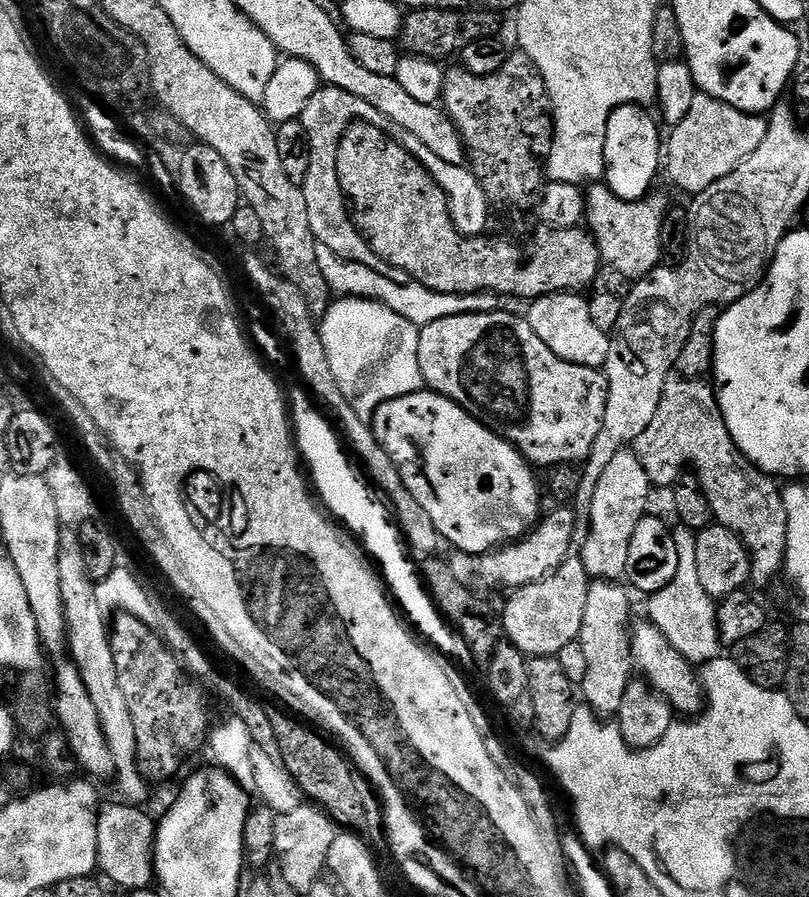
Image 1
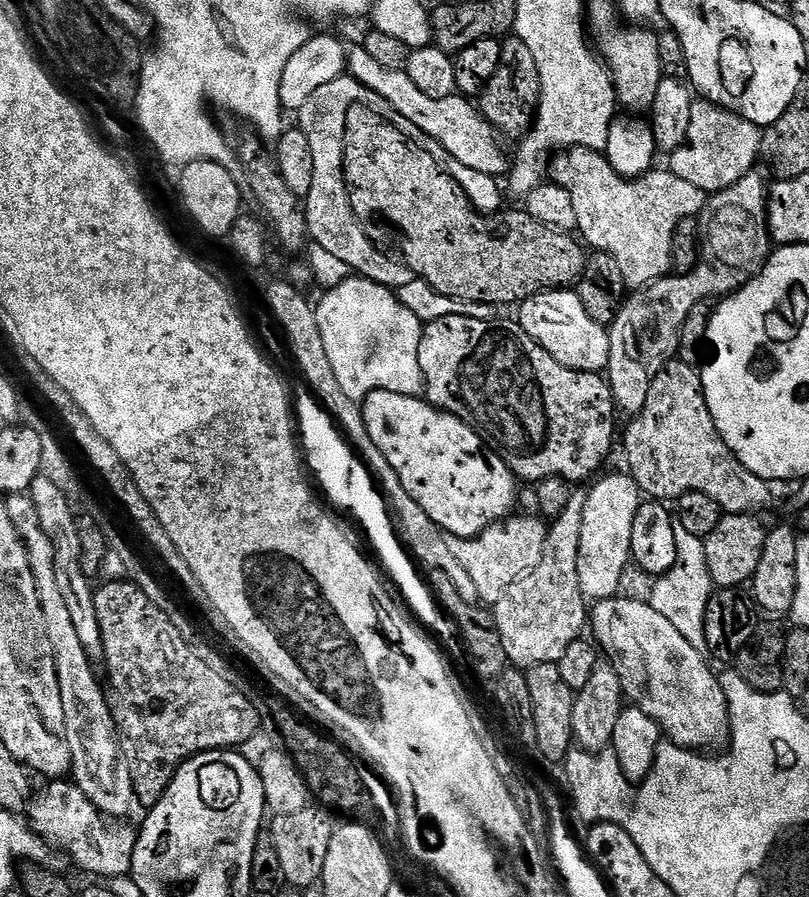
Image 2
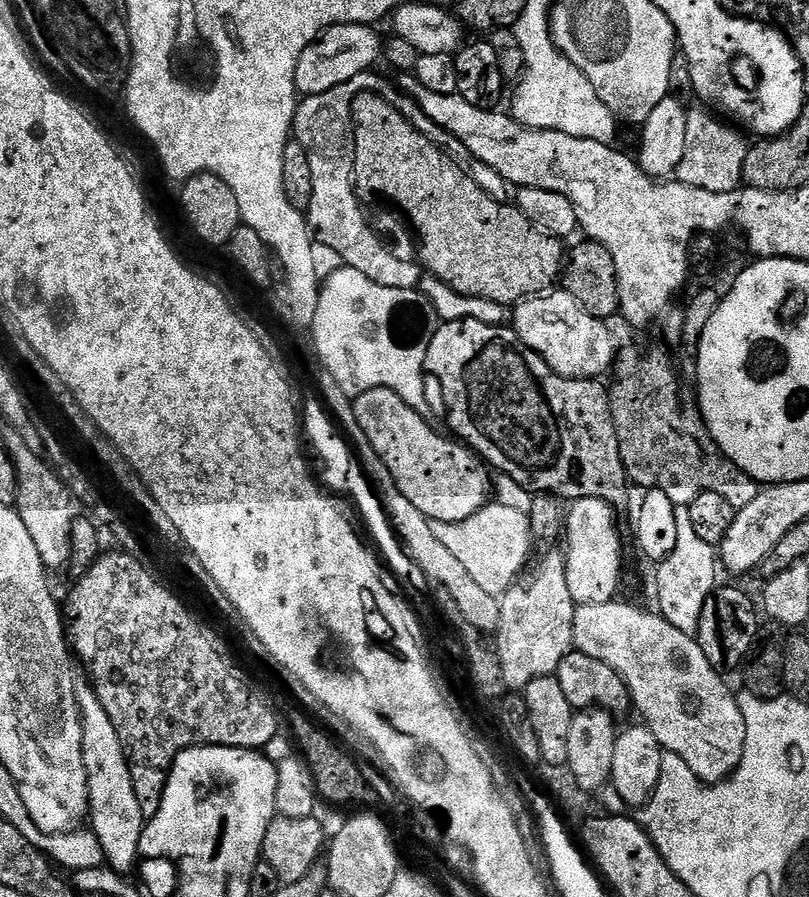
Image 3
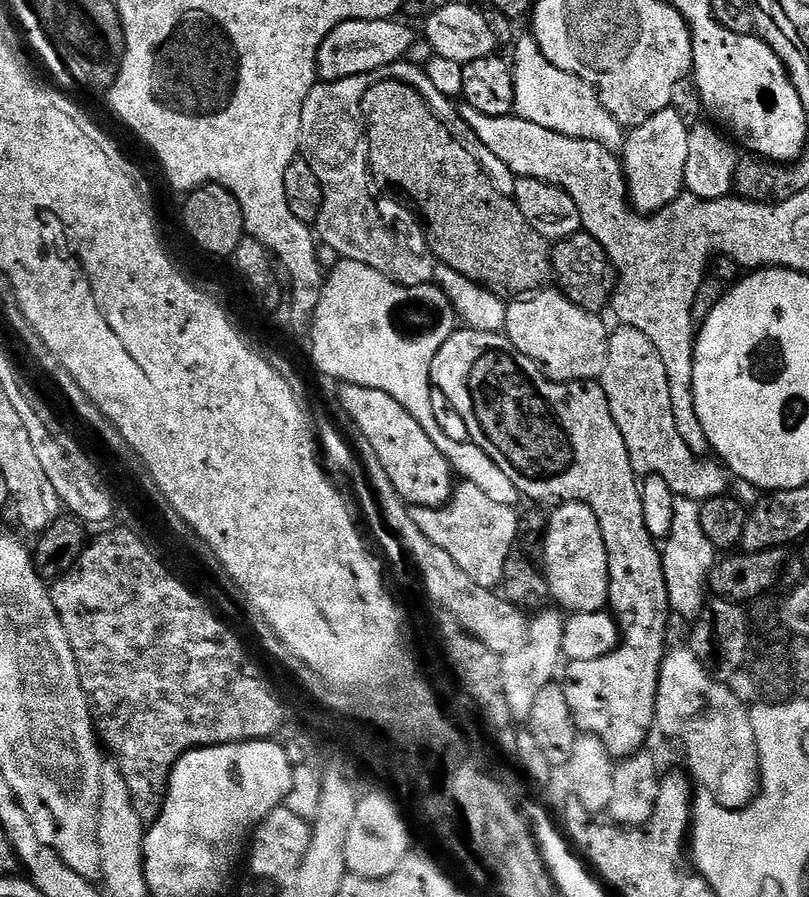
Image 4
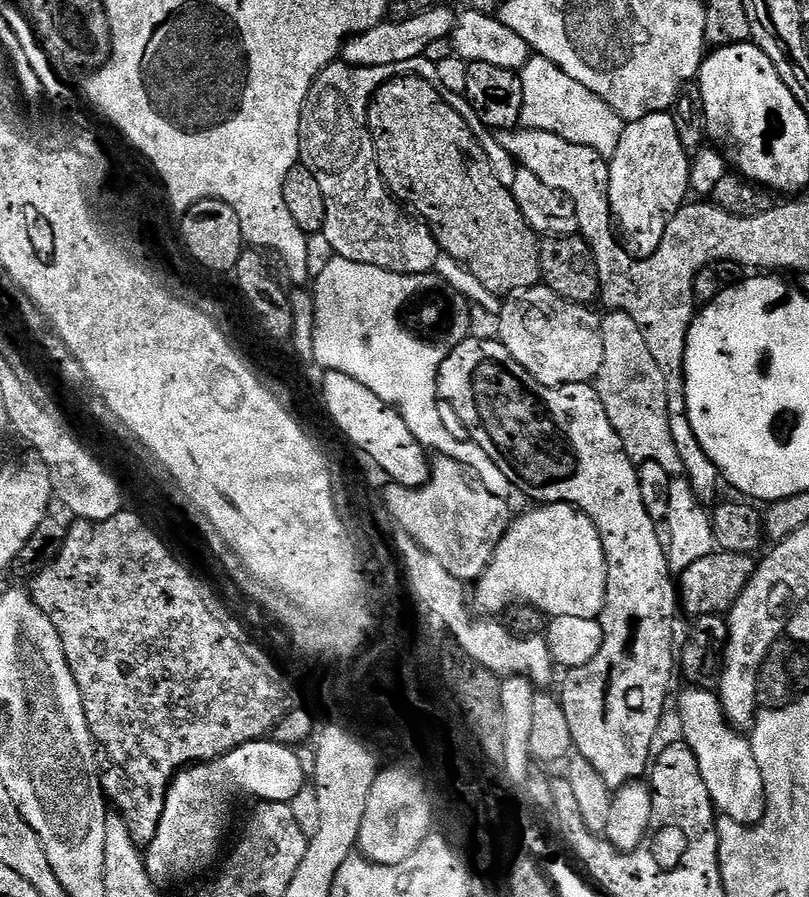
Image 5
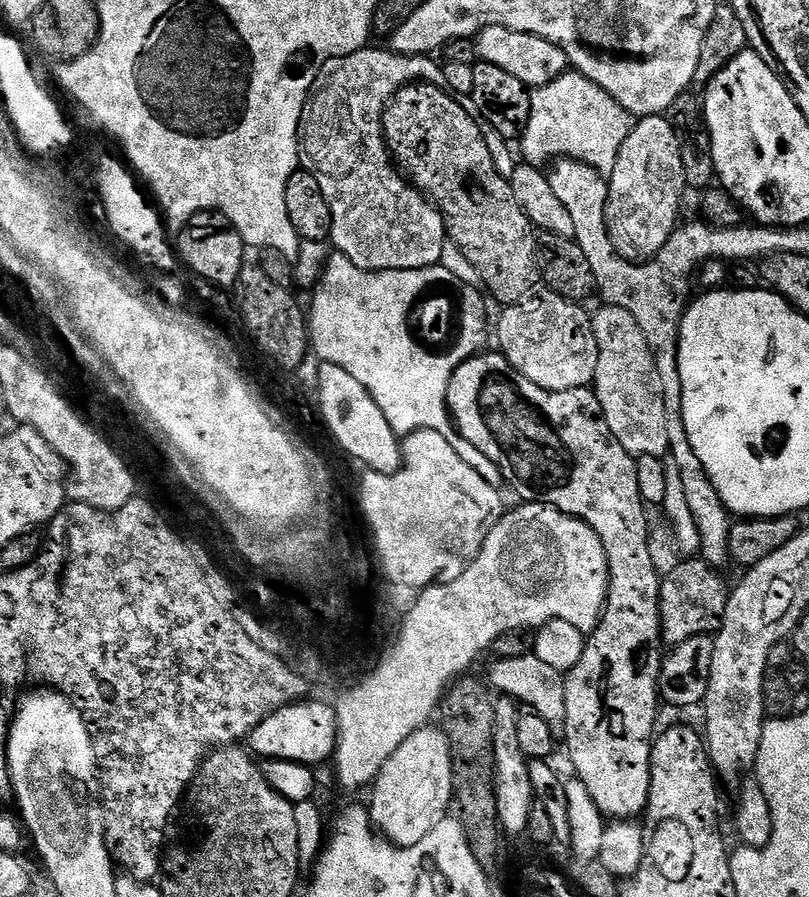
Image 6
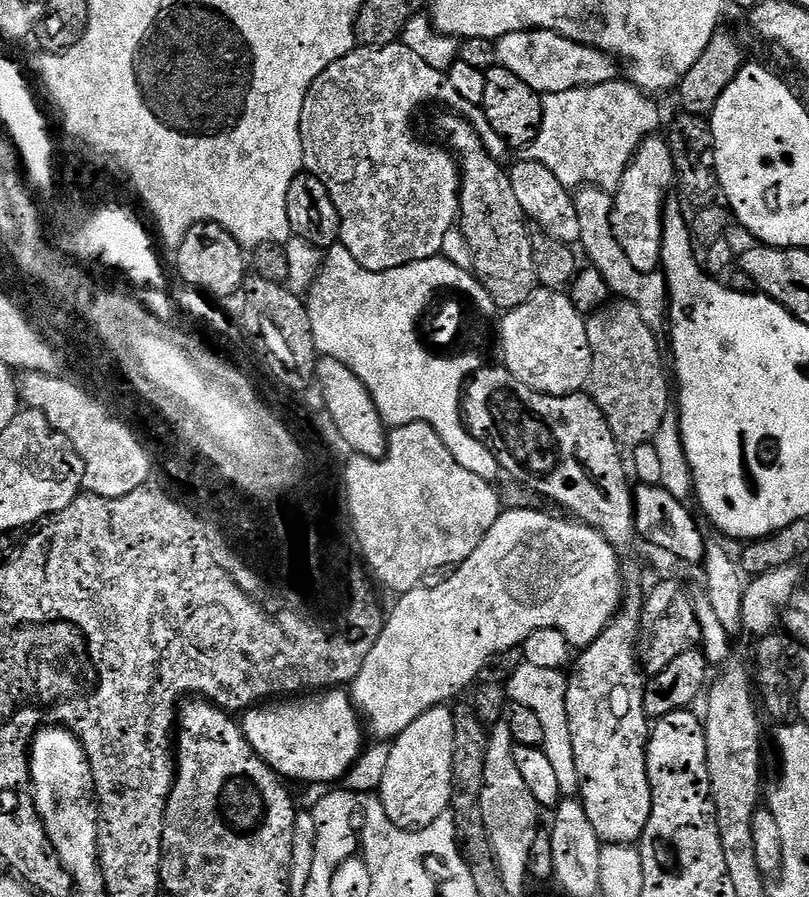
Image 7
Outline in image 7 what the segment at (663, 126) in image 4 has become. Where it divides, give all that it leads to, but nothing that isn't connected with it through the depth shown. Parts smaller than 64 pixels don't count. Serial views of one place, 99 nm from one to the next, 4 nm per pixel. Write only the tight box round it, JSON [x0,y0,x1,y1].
[612,134,677,272]

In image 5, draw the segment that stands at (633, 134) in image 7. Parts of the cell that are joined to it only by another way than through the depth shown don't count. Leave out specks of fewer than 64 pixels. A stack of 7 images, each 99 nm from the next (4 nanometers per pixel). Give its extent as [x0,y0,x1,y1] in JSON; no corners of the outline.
[519,62,626,157]

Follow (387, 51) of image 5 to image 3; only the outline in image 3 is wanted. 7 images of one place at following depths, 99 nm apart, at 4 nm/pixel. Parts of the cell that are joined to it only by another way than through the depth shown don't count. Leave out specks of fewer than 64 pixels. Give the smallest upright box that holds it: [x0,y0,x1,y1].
[294,24,382,97]

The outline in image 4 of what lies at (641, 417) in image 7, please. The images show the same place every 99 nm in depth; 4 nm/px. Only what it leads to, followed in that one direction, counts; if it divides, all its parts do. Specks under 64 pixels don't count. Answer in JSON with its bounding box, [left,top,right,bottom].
[598,326,729,502]

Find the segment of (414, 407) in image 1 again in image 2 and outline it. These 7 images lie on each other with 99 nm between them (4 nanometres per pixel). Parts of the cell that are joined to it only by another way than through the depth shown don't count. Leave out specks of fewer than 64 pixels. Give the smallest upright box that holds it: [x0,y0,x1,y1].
[362,390,518,540]

